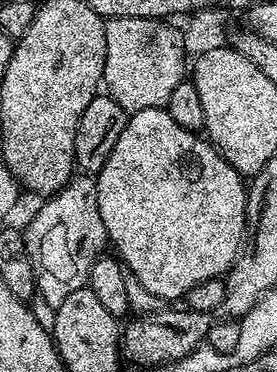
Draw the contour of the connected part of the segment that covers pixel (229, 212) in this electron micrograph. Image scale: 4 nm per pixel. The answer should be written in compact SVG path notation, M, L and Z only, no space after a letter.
M164 107L139 110L138 113L130 115L123 126L123 134L119 134L115 142L115 150L111 150L111 158L103 166L101 172L96 173L98 190L98 208L102 216L103 226L106 227L108 243L117 247L116 255L123 261L127 272L134 275L135 278L143 284L144 289L149 290L151 294L158 297L161 302L180 301L192 288L199 286L208 280L216 280L224 277L229 271L229 267L237 260L237 253L243 247L243 241L247 236L247 225L245 222L245 193L247 191L246 177L235 170L221 156L221 151L214 144L209 143L204 135L183 130L175 118Z

